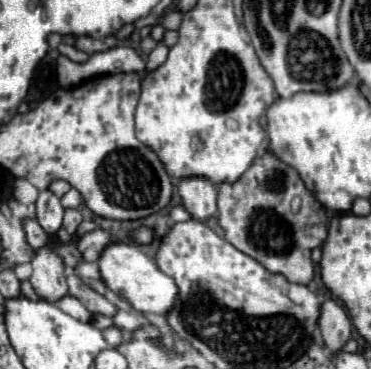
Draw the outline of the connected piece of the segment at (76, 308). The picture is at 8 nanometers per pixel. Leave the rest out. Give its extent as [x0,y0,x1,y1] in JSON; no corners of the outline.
[55,295,91,321]

